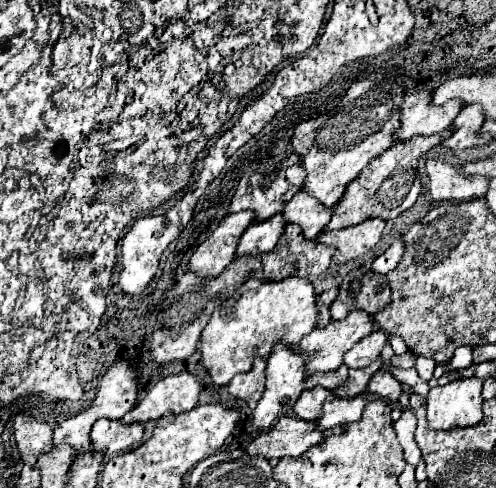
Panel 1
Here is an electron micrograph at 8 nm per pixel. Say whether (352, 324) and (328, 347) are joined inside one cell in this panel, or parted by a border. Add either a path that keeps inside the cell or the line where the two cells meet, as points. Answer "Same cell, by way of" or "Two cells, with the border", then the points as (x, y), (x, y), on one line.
Same cell, by way of (343, 338)

